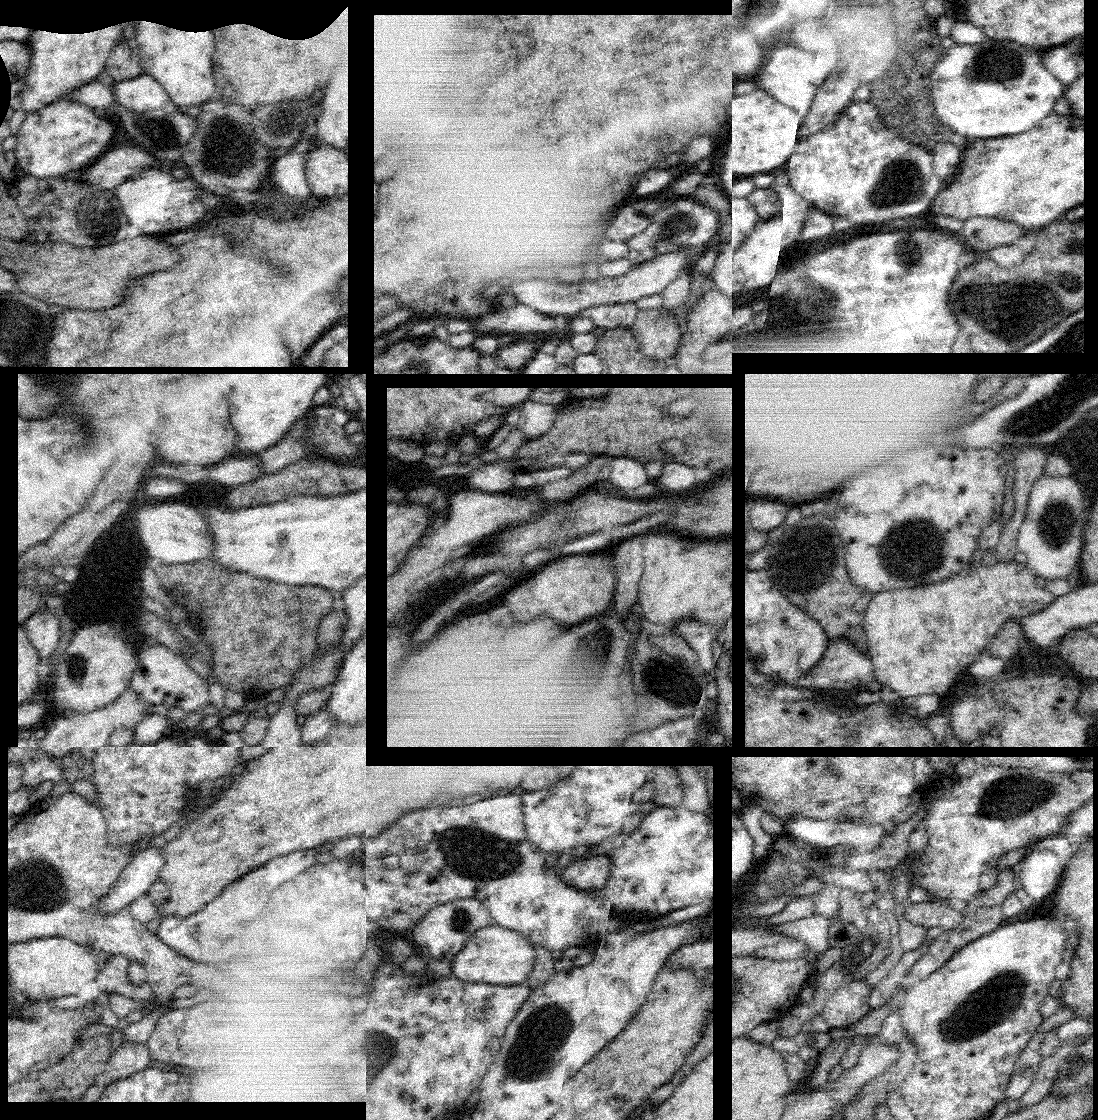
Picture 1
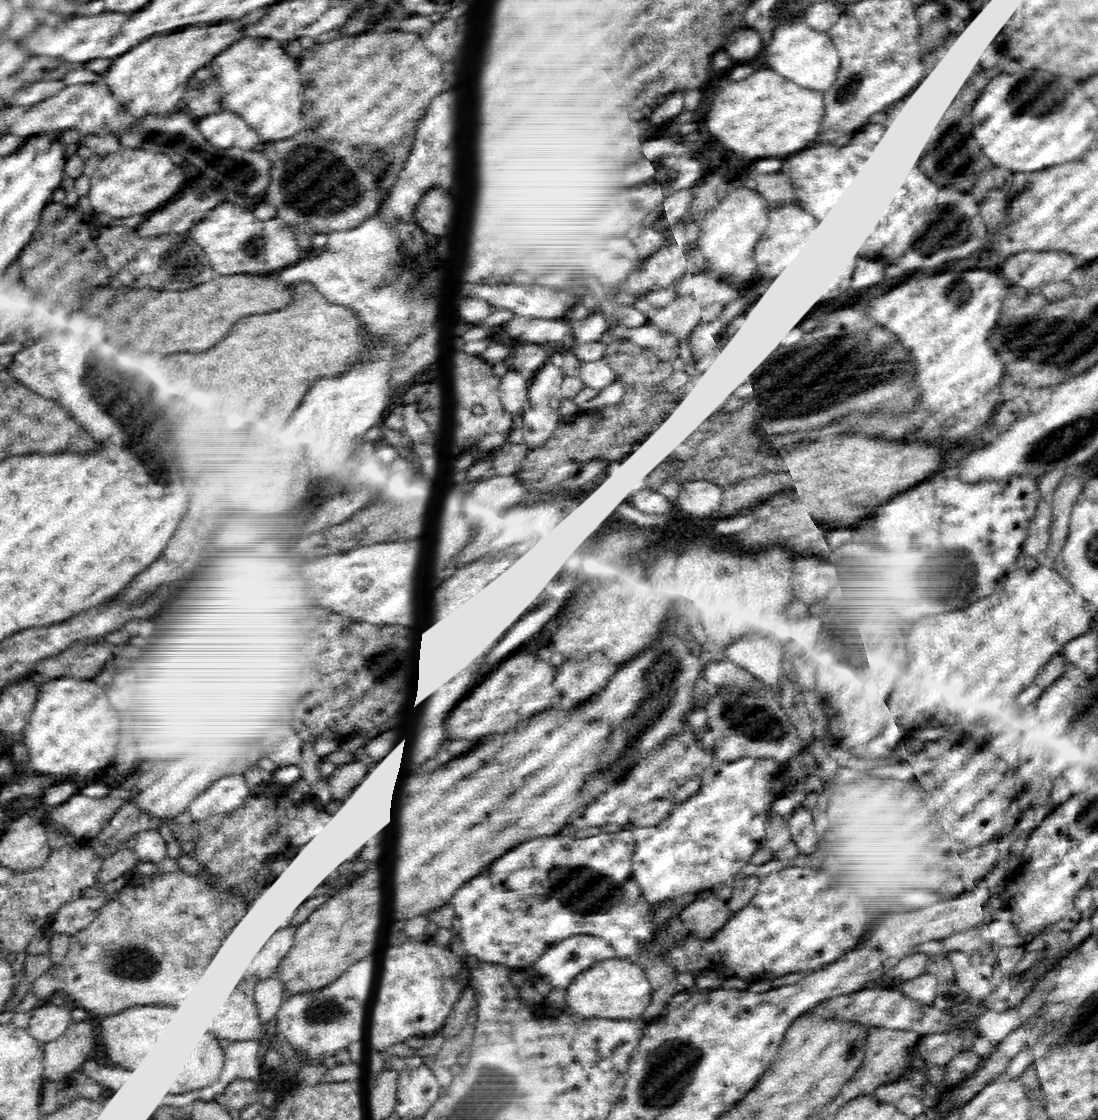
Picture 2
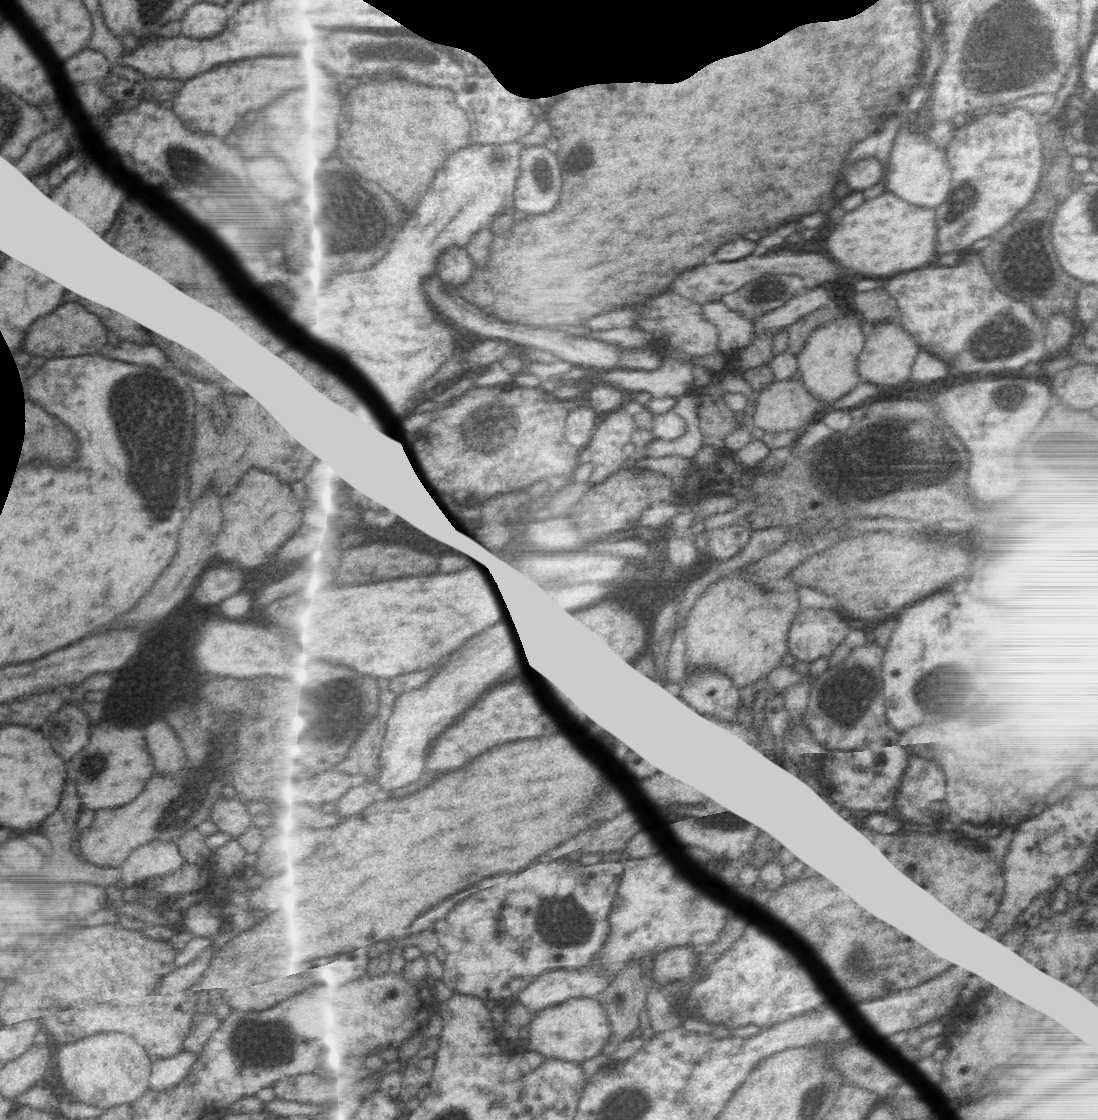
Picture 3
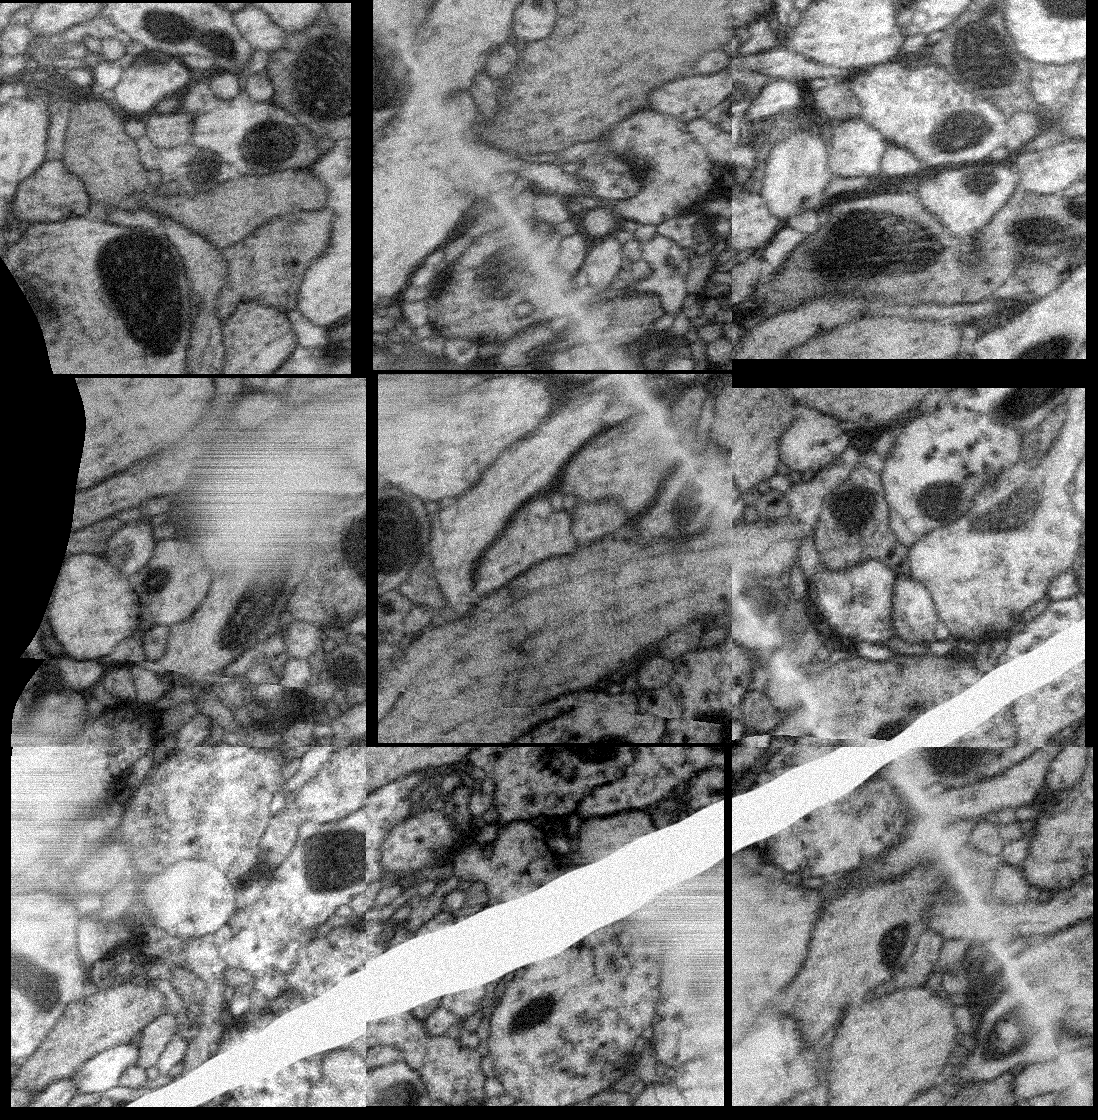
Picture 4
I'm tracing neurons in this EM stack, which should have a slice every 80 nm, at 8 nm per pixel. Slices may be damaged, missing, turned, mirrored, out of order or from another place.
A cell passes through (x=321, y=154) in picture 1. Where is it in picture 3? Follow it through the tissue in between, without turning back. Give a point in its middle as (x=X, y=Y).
(x=455, y=265)

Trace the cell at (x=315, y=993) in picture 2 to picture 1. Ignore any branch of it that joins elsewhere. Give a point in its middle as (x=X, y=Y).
(x=214, y=935)

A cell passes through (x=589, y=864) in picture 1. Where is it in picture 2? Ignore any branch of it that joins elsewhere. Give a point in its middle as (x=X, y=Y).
(x=704, y=917)

